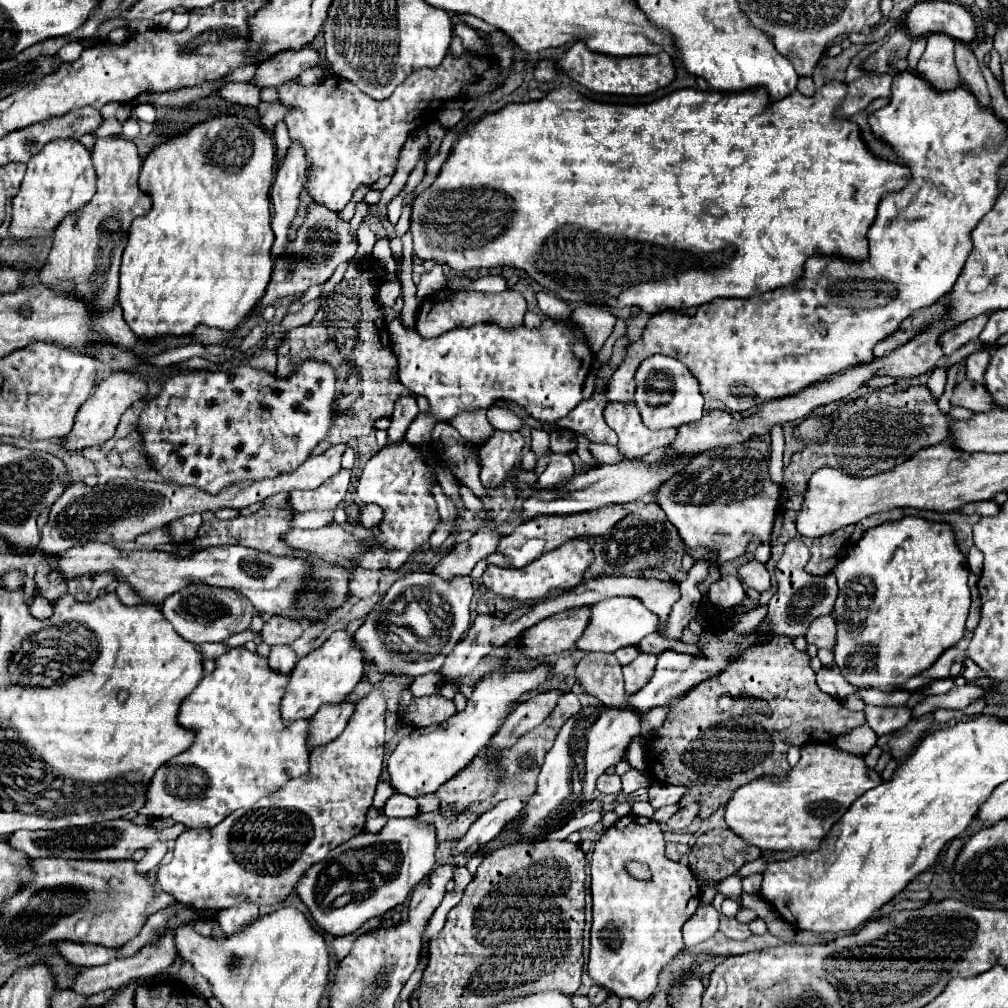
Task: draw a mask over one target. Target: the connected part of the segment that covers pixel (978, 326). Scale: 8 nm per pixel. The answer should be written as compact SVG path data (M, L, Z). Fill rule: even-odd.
M980 314L980 316L968 320L968 322L960 324L960 326L956 326L956 328L948 330L946 334L942 334L940 342L942 342L944 354L952 354L954 350L958 350L958 348L960 348L962 344L966 344L968 340L978 338L986 322L988 322L988 314Z

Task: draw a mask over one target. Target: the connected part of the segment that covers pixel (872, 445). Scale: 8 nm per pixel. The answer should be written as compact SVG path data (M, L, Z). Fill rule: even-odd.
M912 386L904 392L868 392L842 404L838 414L834 410L832 420L834 424L828 432L828 440L822 444L808 444L794 452L790 464L784 468L778 502L778 508L784 512L798 512L810 476L824 466L838 468L850 476L874 476L908 460L914 452L926 446L940 444L950 434L950 418L938 410L936 400L932 400L924 386Z

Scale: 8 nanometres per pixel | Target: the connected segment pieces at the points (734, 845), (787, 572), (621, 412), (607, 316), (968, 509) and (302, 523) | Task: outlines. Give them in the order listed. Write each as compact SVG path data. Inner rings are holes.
M714 828L704 832L702 836L698 836L694 848L688 854L688 864L692 868L692 872L696 872L696 876L702 880L702 884L706 886L716 886L722 880L726 880L728 876L736 874L738 868L742 868L746 862L752 862L760 856L760 848L750 846L748 842L744 842L740 836L734 836L732 830L722 830L722 828Z
M788 540L782 558L776 562L774 574L776 574L778 590L768 602L768 618L772 620L772 624L776 624L776 626L768 626L768 632L774 632L776 636L780 636L780 634L784 634L788 638L804 636L808 626L800 626L800 622L806 618L808 612L810 612L810 622L822 614L834 612L834 600L838 596L836 578L834 578L834 574L826 574L826 576L808 574L804 570L808 560L810 560L810 552L808 552L806 544L802 544L802 540Z
M634 400L608 402L604 408L606 424L618 434L618 448L626 458L644 456L656 448L666 448L676 438L676 428L650 430L640 420Z
M580 306L572 312L570 320L586 332L588 338L588 346L596 352L596 348L600 348L606 338L610 336L614 329L616 318L612 312L608 312L606 308L598 308L598 306Z
M992 500L986 502L976 502L976 504L966 504L960 508L962 514L980 514L980 516L996 516L1000 512L1000 506Z
M310 510L310 512L298 512L292 518L294 528L320 528L334 520L334 510Z

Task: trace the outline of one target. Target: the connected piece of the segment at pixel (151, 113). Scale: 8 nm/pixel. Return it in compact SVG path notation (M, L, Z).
M136 106L132 116L142 120L142 122L154 122L156 120L156 110L154 110L154 106Z

